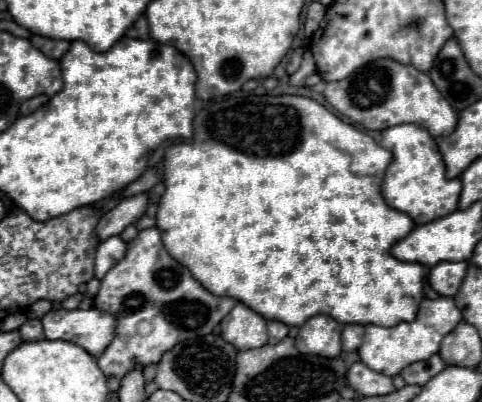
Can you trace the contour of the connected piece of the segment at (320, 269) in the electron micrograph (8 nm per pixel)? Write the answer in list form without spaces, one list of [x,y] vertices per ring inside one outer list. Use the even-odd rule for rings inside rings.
[[[247,94],[247,96],[231,96],[231,98],[221,98],[221,100],[215,100],[209,108],[201,110],[197,116],[195,116],[195,122],[193,122],[193,128],[195,128],[195,140],[193,142],[183,142],[183,144],[177,144],[177,146],[171,146],[165,154],[165,174],[163,174],[163,182],[165,182],[165,194],[161,196],[159,200],[159,210],[157,210],[157,228],[163,232],[163,242],[165,242],[165,248],[169,250],[169,254],[173,254],[173,258],[177,258],[183,266],[189,266],[191,274],[213,294],[221,294],[221,296],[231,296],[239,302],[245,302],[251,310],[257,310],[257,314],[261,314],[263,318],[267,320],[279,320],[279,322],[285,322],[287,326],[303,326],[313,314],[329,314],[331,318],[337,318],[337,322],[341,324],[377,324],[377,326],[395,326],[397,322],[411,322],[415,320],[417,316],[417,308],[419,308],[419,302],[425,298],[423,296],[423,280],[427,276],[427,268],[423,264],[417,264],[417,262],[401,262],[397,258],[393,258],[391,254],[391,248],[393,244],[397,244],[399,240],[403,240],[413,228],[415,228],[415,222],[409,214],[405,212],[399,212],[395,208],[391,208],[383,194],[381,194],[381,186],[383,186],[383,178],[385,178],[385,170],[387,166],[391,164],[393,160],[393,154],[385,148],[381,148],[369,134],[361,132],[359,128],[355,128],[353,124],[347,124],[343,122],[341,118],[337,118],[333,112],[329,112],[325,106],[321,106],[319,102],[311,100],[311,98],[303,98],[303,96],[253,96],[253,94]]]

